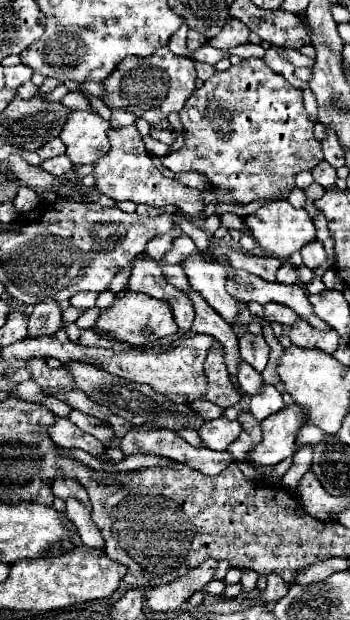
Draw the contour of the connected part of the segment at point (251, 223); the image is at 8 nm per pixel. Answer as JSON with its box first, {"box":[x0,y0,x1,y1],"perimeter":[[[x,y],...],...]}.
{"box":[244,200,316,258],"perimeter":[[[288,200],[268,202],[262,208],[258,208],[254,214],[246,216],[244,222],[250,228],[256,242],[276,258],[288,258],[294,252],[300,252],[308,242],[316,240],[316,226],[314,220],[308,216],[306,208],[294,208]]]}

